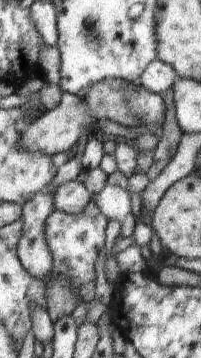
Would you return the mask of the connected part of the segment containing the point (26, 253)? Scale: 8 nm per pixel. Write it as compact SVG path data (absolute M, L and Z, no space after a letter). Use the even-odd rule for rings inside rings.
M46 185L44 191L36 193L36 197L30 197L22 205L22 234L17 244L17 253L23 269L32 277L42 280L50 277L50 267L54 267L54 257L50 255L50 247L46 247L46 223L48 217L54 213L54 201L52 193L55 189L52 185Z

